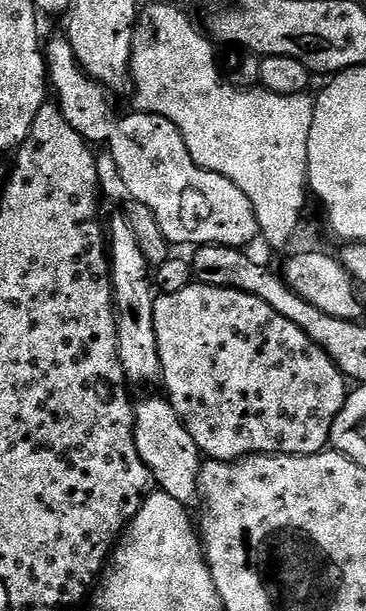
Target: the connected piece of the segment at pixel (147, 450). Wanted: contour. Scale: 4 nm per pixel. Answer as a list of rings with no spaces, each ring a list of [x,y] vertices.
[[[146,398],[135,405],[134,439],[136,450],[140,452],[140,460],[144,460],[157,489],[172,496],[172,500],[180,500],[187,504],[199,501],[198,477],[204,458],[199,446],[187,432],[186,426],[179,420],[178,413],[169,399]]]

